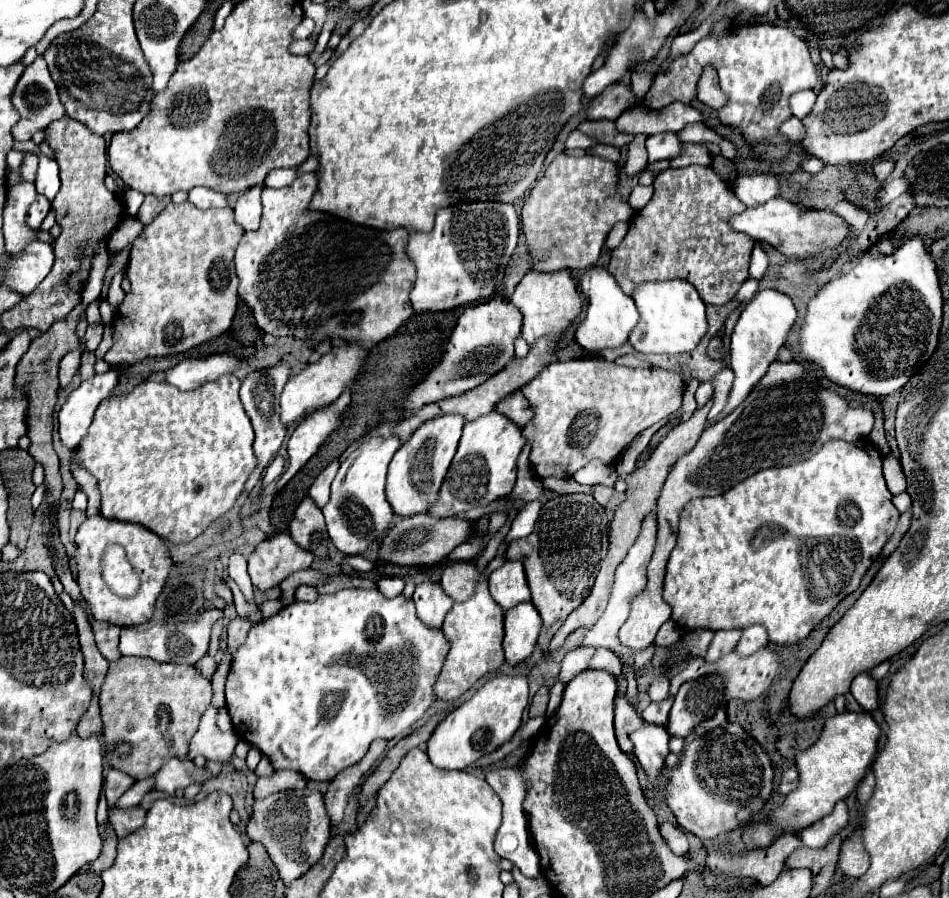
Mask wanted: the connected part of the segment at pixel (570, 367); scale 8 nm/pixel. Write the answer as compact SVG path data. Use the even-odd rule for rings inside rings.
M590 357L552 361L520 391L534 409L532 421L522 429L532 443L530 463L538 477L564 479L572 477L594 457L614 463L640 431L678 411L684 379L676 371L624 367Z

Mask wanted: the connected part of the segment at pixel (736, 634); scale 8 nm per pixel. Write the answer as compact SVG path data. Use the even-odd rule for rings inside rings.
M740 629L716 631L716 633L714 633L714 639L712 639L710 647L708 647L708 653L704 655L704 659L706 659L708 663L714 663L714 661L718 661L720 657L728 655L728 653L736 647L736 643L738 643L738 639L740 639L740 633L742 633Z

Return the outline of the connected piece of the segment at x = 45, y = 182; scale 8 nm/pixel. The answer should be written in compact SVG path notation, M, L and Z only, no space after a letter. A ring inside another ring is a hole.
M40 155L40 167L36 173L36 191L52 201L58 189L60 189L60 173L56 161Z

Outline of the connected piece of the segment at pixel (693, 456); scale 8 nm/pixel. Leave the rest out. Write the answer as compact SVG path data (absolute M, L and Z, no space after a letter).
M774 361L762 381L752 389L748 399L722 421L708 427L708 431L700 435L694 449L680 457L670 469L656 503L658 535L648 565L648 585L632 601L630 617L620 627L620 643L630 649L646 649L648 645L652 645L660 625L670 619L672 609L662 599L664 571L666 561L676 545L676 533L672 529L678 527L678 515L688 501L696 497L724 493L724 471L726 489L730 489L762 469L800 463L812 457L830 439L858 441L872 431L872 425L872 411L852 409L842 397L822 389L818 385L818 373L814 369L806 369L804 365L798 365L794 361Z

